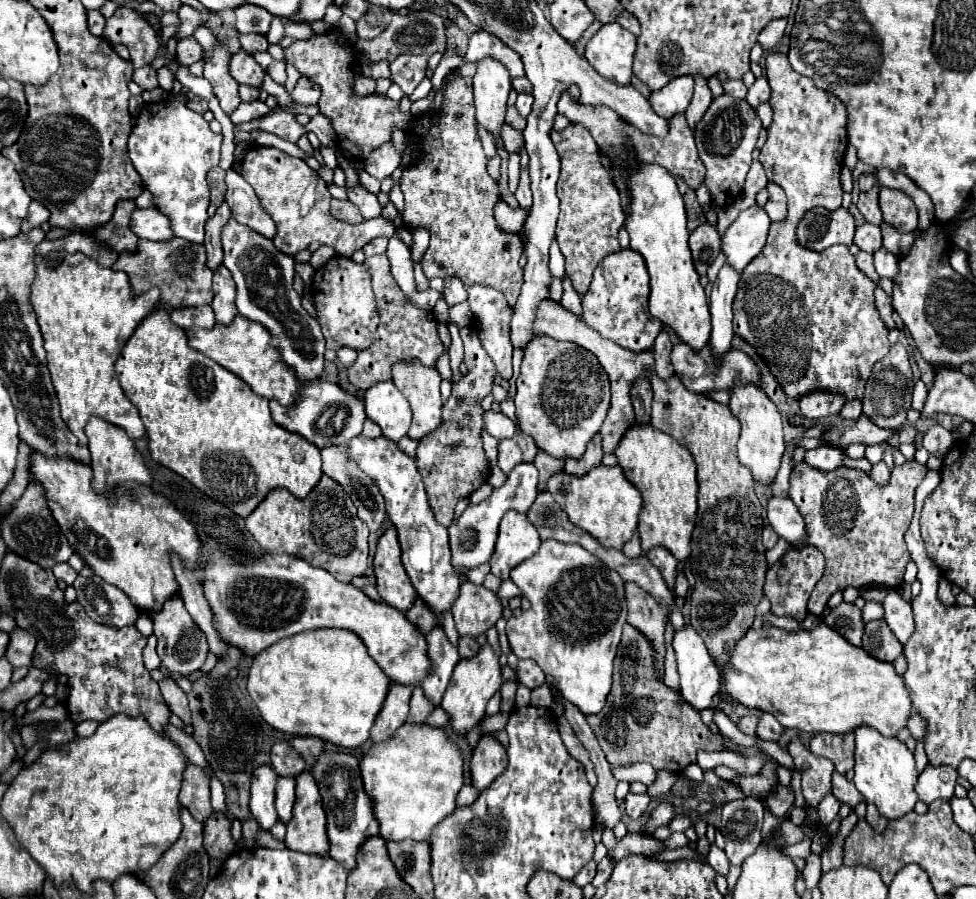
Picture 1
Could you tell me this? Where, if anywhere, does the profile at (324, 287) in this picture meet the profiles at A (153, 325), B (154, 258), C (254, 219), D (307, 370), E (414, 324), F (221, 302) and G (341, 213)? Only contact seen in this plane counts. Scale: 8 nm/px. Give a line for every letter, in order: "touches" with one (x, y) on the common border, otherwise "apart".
A: apart
B: apart
C: apart
D: touches (322, 332)
E: touches (375, 306)
F: apart
G: apart

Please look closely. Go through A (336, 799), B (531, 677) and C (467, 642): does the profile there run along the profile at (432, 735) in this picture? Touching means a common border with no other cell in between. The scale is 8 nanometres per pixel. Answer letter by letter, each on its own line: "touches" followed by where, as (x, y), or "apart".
A: touches (369, 795)
B: apart
C: apart

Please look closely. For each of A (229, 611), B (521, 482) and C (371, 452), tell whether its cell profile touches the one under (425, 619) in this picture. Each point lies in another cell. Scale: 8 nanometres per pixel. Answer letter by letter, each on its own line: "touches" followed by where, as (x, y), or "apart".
A: touches (414, 624)
B: apart
C: touches (429, 607)

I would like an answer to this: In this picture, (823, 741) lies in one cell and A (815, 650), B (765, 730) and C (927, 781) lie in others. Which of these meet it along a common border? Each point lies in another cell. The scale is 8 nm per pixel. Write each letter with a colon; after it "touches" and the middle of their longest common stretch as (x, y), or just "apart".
A: touches (833, 732)
B: apart
C: apart

